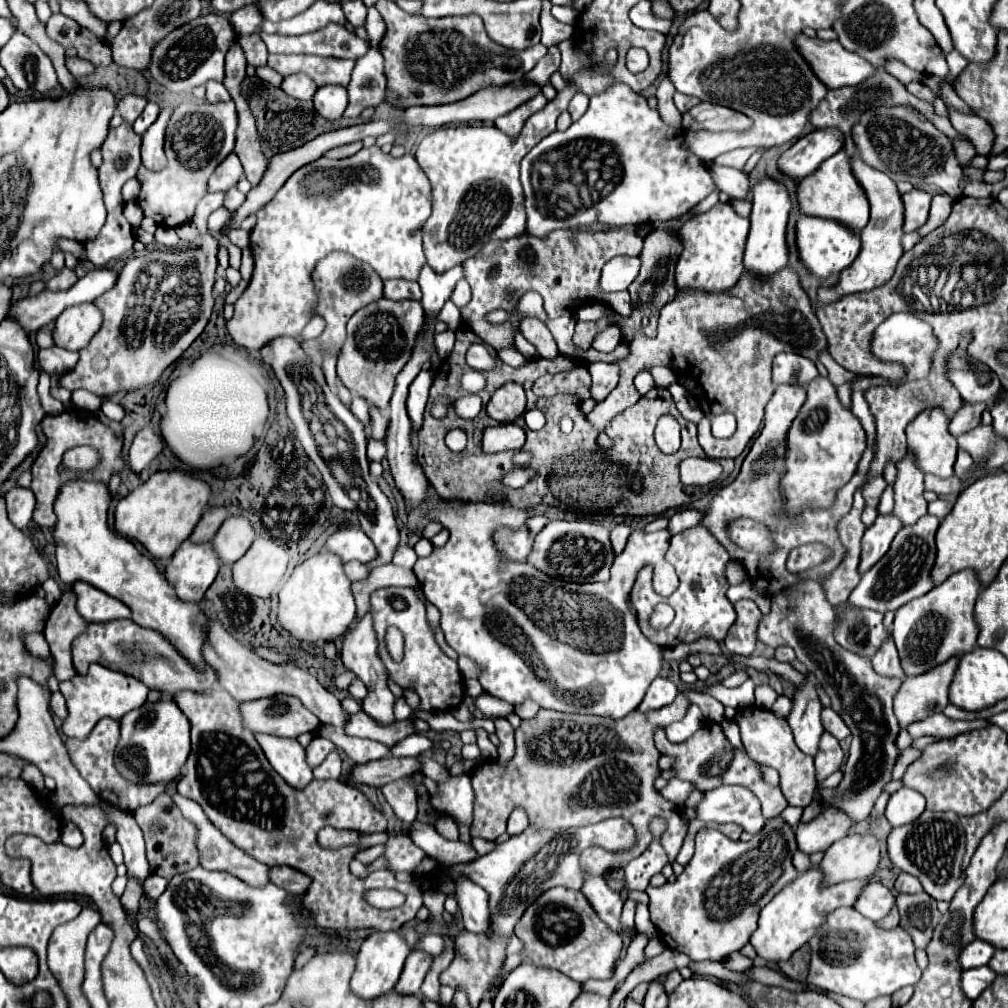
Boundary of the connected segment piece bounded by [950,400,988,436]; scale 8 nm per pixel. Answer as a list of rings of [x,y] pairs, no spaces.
[[[964,400],[964,408],[960,408],[960,412],[956,412],[956,416],[950,422],[950,432],[954,436],[968,432],[972,428],[976,428],[980,424],[980,416],[986,410],[986,404],[966,404]]]

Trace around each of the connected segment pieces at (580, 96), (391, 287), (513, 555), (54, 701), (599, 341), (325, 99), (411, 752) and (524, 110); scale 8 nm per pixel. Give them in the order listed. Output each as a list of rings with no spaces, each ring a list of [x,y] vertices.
[[[576,92],[576,94],[574,94],[574,98],[570,100],[570,106],[568,106],[568,112],[570,112],[572,120],[578,120],[578,118],[586,112],[588,104],[589,97],[584,96],[584,92]]]
[[[386,280],[384,296],[390,300],[420,300],[422,290],[414,280]]]
[[[522,526],[518,532],[512,532],[508,528],[500,528],[494,534],[494,540],[496,540],[498,550],[506,558],[526,562],[526,556],[530,554],[530,548],[532,548],[532,538],[530,538],[526,526]]]
[[[52,692],[52,698],[50,698],[50,708],[52,708],[52,712],[60,718],[60,720],[64,720],[66,718],[66,702],[64,702],[64,696],[60,694],[60,692]]]
[[[612,325],[604,332],[598,332],[596,334],[596,340],[594,340],[594,350],[600,350],[600,352],[609,353],[620,344],[620,330],[615,325]]]
[[[322,86],[314,94],[314,108],[326,120],[338,120],[348,104],[348,92],[342,86]]]
[[[412,734],[412,736],[404,738],[400,744],[392,746],[392,754],[394,756],[420,756],[430,746],[432,746],[432,742],[430,742],[428,736],[424,736],[424,734]]]
[[[538,94],[538,96],[534,96],[532,100],[520,104],[516,110],[512,110],[512,112],[508,112],[508,114],[496,118],[494,124],[496,124],[504,134],[508,134],[508,136],[514,138],[514,136],[520,134],[524,122],[526,122],[534,112],[542,110],[542,108],[546,106],[546,102],[548,102],[546,96],[544,96],[544,94]]]

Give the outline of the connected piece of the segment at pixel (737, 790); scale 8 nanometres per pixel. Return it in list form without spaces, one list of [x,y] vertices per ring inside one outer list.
[[[720,786],[706,792],[704,800],[696,806],[696,814],[704,822],[734,822],[750,834],[760,832],[764,826],[756,794],[744,786]]]

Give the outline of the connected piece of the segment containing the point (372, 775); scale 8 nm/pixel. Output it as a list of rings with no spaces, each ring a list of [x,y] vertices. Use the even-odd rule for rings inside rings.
[[[382,758],[382,760],[370,760],[368,764],[356,764],[350,772],[352,784],[368,784],[382,788],[388,782],[394,782],[398,778],[412,776],[420,770],[420,764],[416,758]]]

